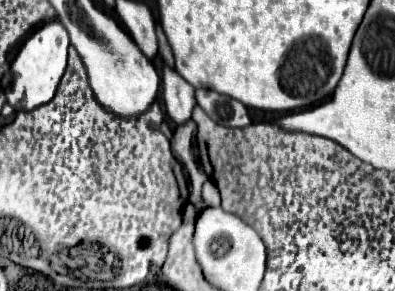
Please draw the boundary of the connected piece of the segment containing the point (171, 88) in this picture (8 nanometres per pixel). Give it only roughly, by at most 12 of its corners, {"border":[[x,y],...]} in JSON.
{"border":[[164,66],[162,100],[180,126],[196,106],[194,88]]}

